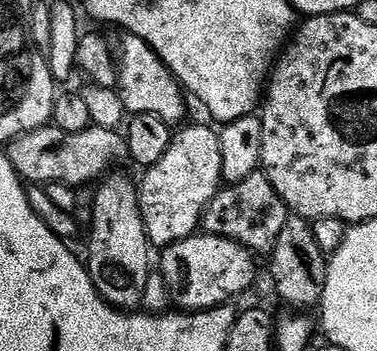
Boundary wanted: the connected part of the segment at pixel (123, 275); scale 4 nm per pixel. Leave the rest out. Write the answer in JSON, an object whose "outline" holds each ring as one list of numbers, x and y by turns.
{"outline":[[106,174,95,187,94,221,87,231,87,266,95,289,112,307,137,309,141,307,141,298,151,270,151,244,143,225,138,184,129,175,117,174]]}

